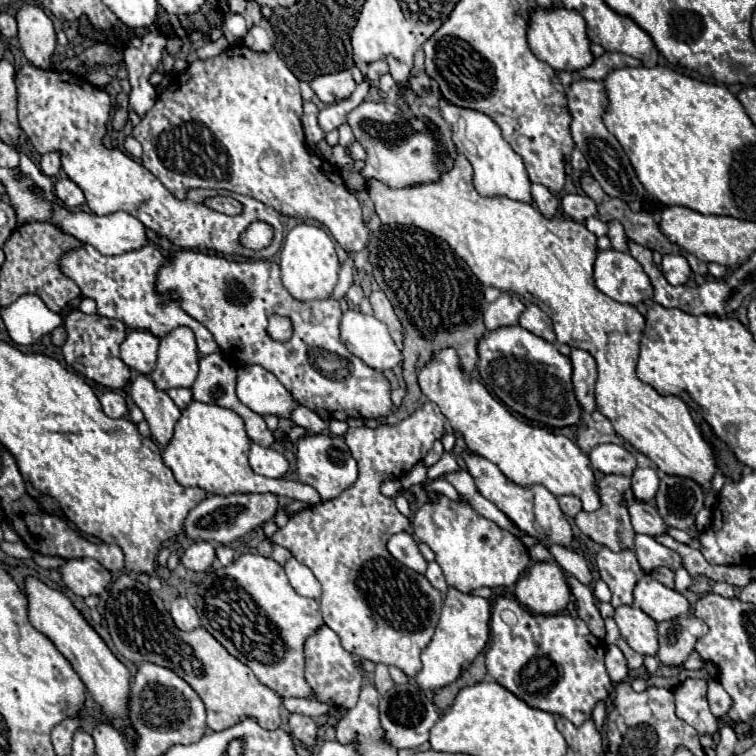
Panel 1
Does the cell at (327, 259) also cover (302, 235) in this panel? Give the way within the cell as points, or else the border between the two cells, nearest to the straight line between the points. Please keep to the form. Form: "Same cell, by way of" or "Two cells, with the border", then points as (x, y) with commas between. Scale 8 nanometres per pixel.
Same cell, by way of (311, 250)

